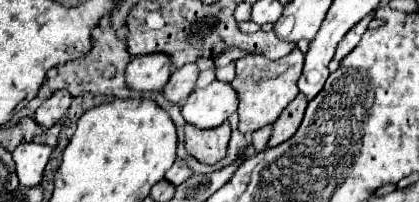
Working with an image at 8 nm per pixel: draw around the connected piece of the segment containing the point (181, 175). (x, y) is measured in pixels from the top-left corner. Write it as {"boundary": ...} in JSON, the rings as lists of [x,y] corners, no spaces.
{"boundary":[[[177,158],[177,160],[175,160],[175,164],[171,166],[171,170],[167,170],[165,178],[167,178],[167,180],[171,180],[171,184],[179,186],[179,184],[181,184],[181,182],[185,182],[191,174],[193,174],[193,170],[187,166],[187,162],[185,162],[183,158]]]}

